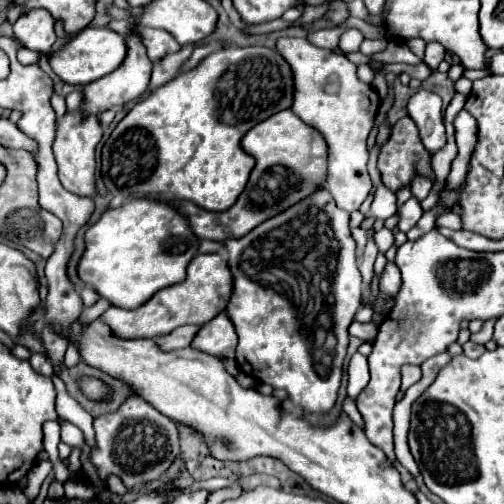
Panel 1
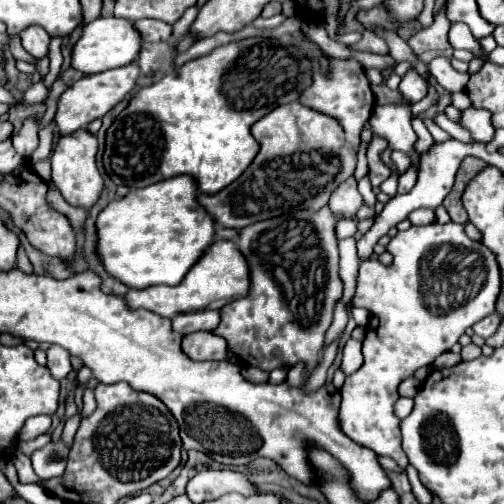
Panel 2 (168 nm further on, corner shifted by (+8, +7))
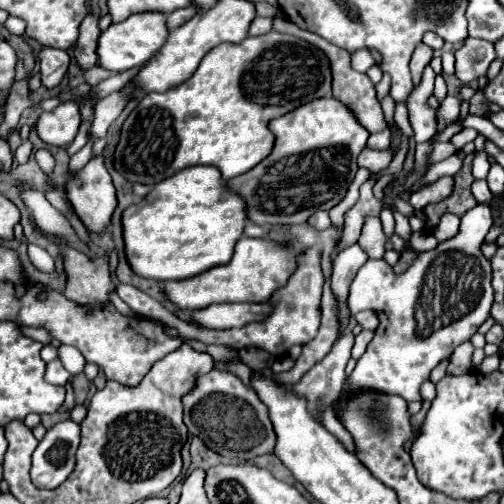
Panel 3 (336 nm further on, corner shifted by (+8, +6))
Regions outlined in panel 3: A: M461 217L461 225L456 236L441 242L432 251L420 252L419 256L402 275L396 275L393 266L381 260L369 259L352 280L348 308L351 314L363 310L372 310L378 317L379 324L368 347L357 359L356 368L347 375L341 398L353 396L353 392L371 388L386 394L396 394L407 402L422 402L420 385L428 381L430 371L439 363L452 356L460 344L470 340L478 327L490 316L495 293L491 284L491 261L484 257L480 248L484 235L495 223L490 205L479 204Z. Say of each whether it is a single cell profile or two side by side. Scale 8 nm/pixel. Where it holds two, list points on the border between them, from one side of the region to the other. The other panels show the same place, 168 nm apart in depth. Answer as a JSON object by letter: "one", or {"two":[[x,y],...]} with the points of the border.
{"A":"one"}

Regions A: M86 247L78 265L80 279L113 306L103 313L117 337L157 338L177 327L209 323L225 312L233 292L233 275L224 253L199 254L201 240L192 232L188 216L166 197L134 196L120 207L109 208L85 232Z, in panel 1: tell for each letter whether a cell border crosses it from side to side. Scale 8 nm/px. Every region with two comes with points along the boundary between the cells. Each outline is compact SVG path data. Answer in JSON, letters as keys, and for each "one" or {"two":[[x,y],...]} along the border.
{"A":{"two":[[198,254],[188,264],[186,276],[181,282],[161,288],[135,308],[113,306]]}}

